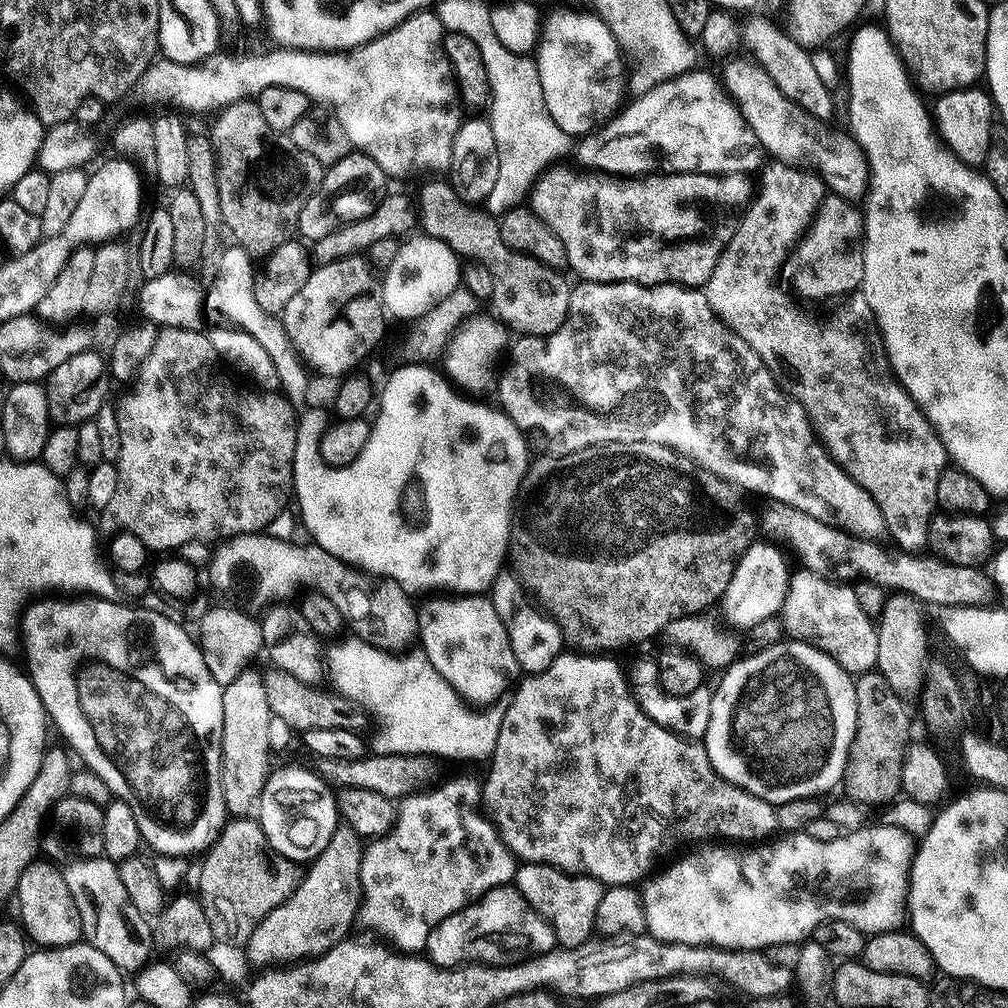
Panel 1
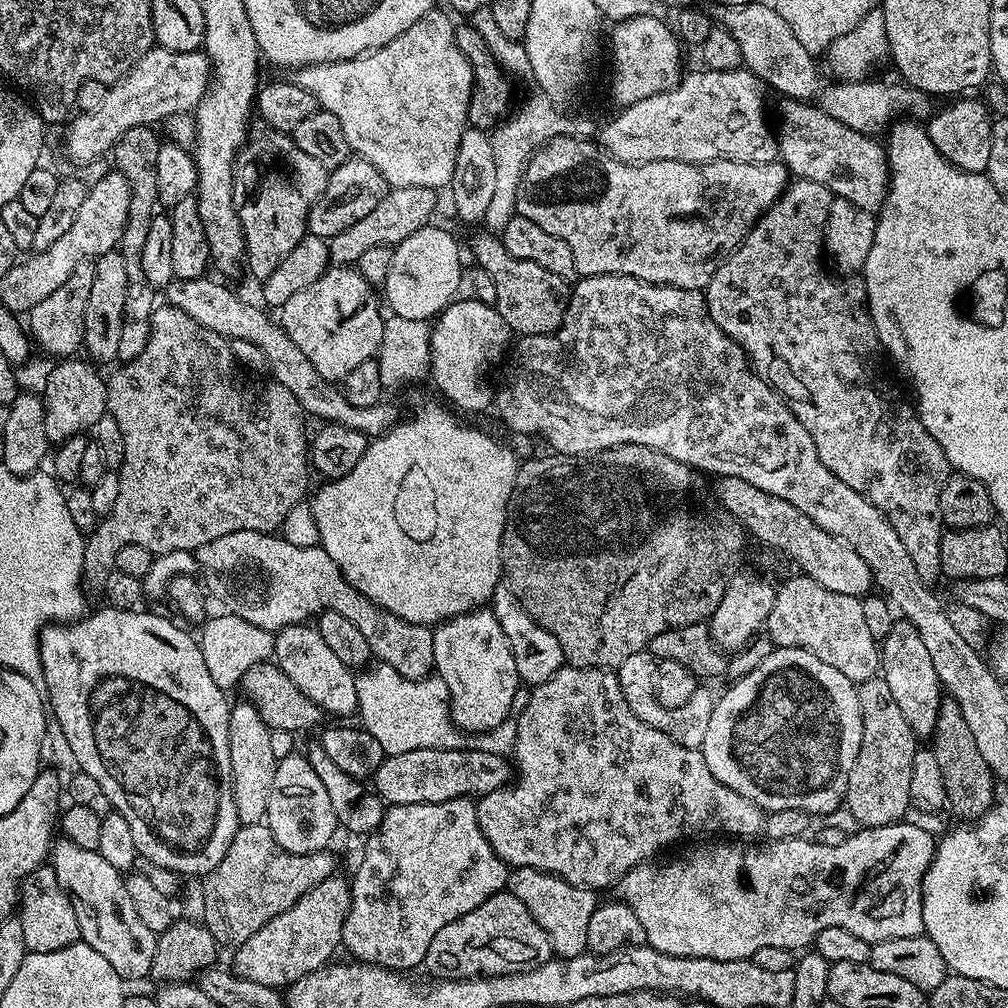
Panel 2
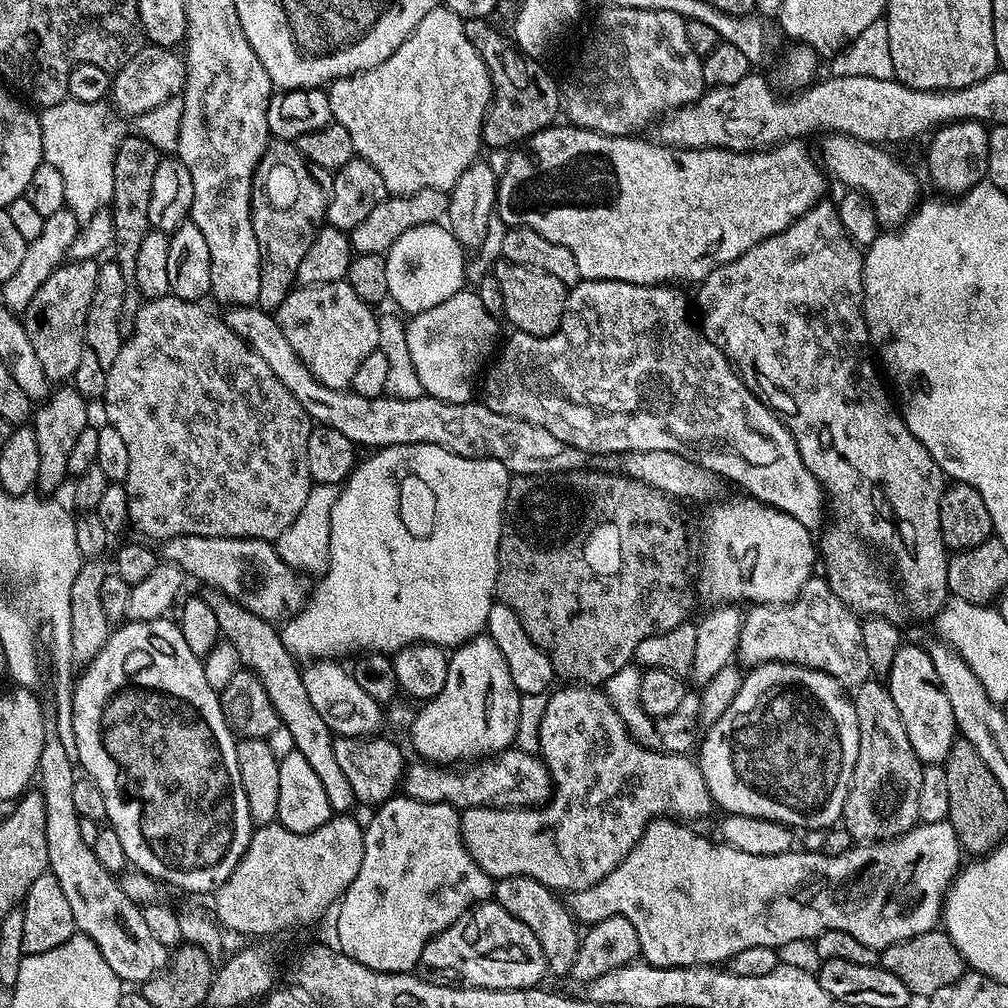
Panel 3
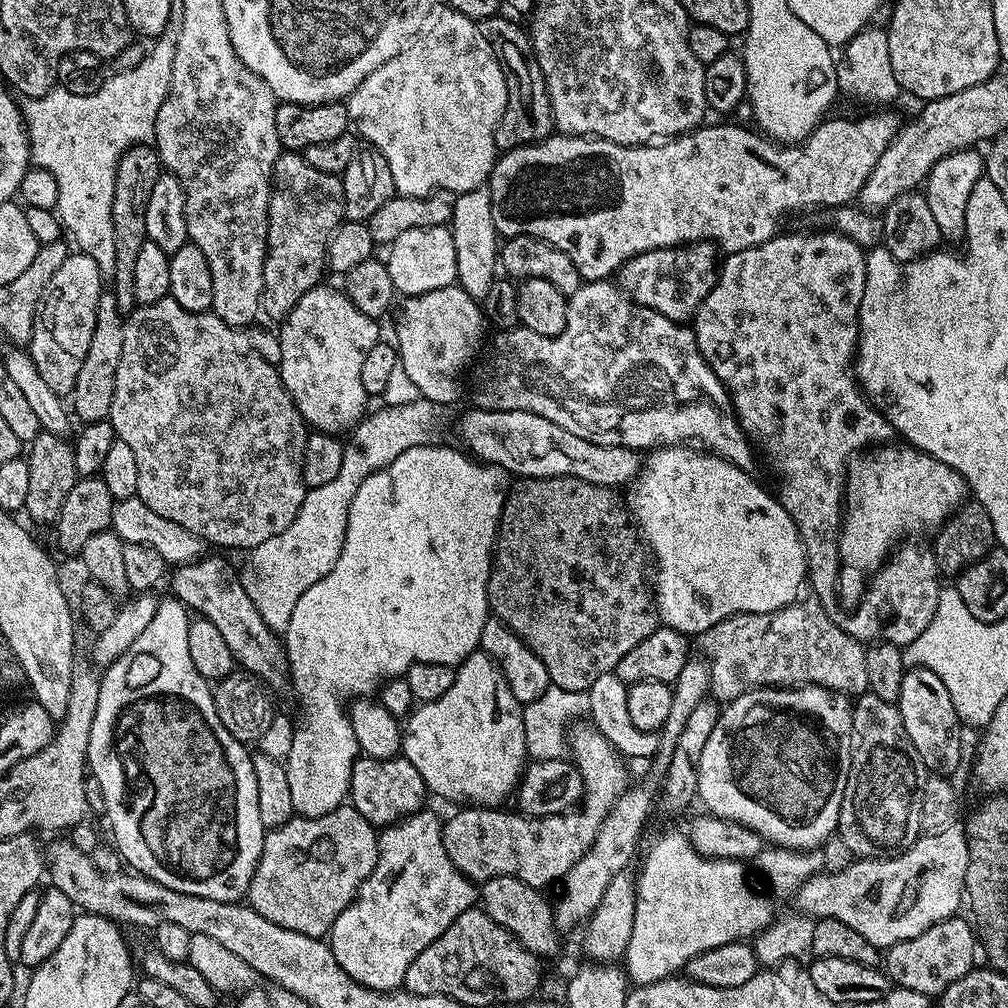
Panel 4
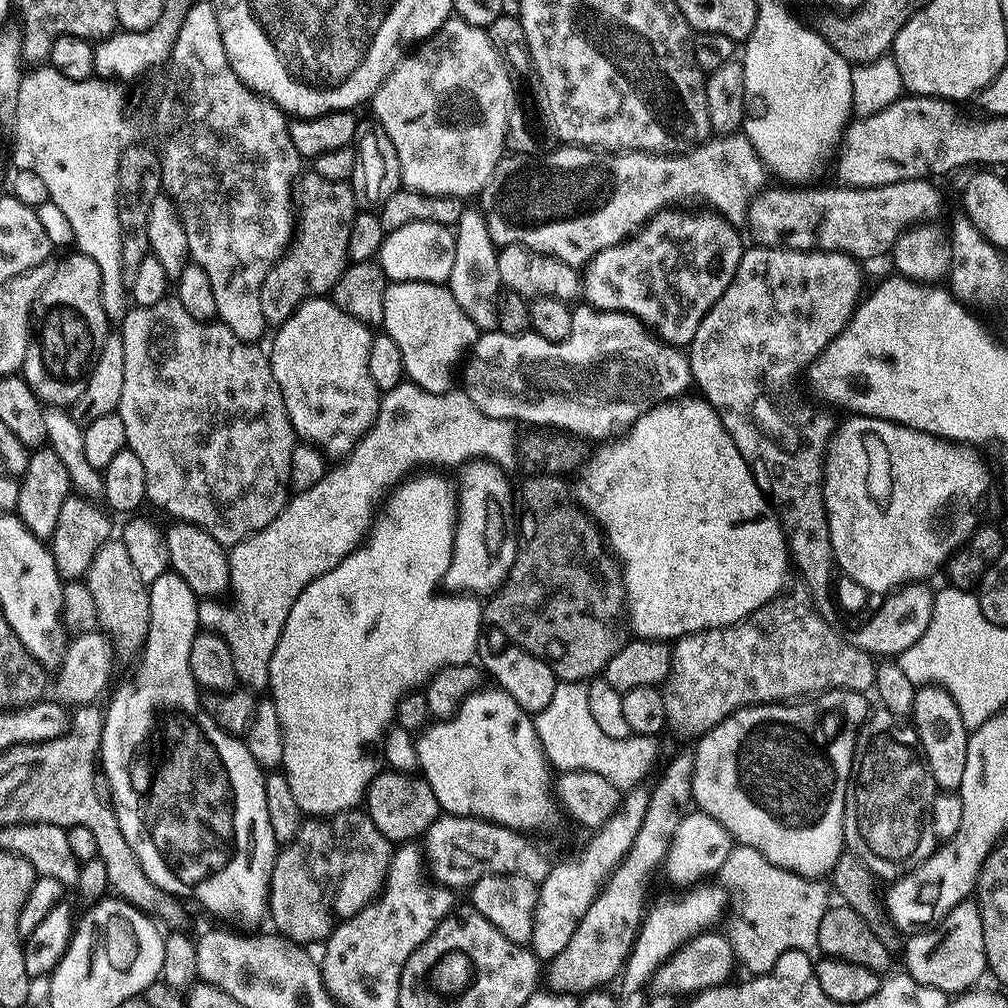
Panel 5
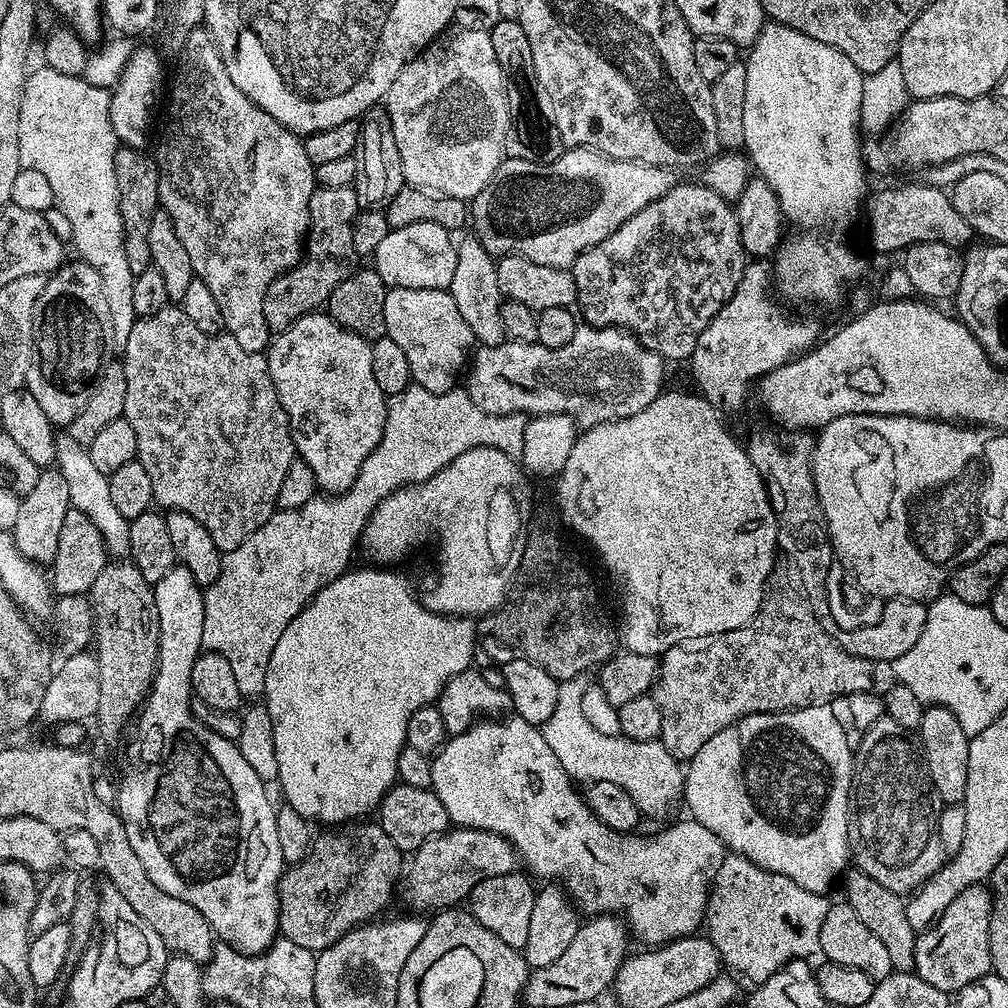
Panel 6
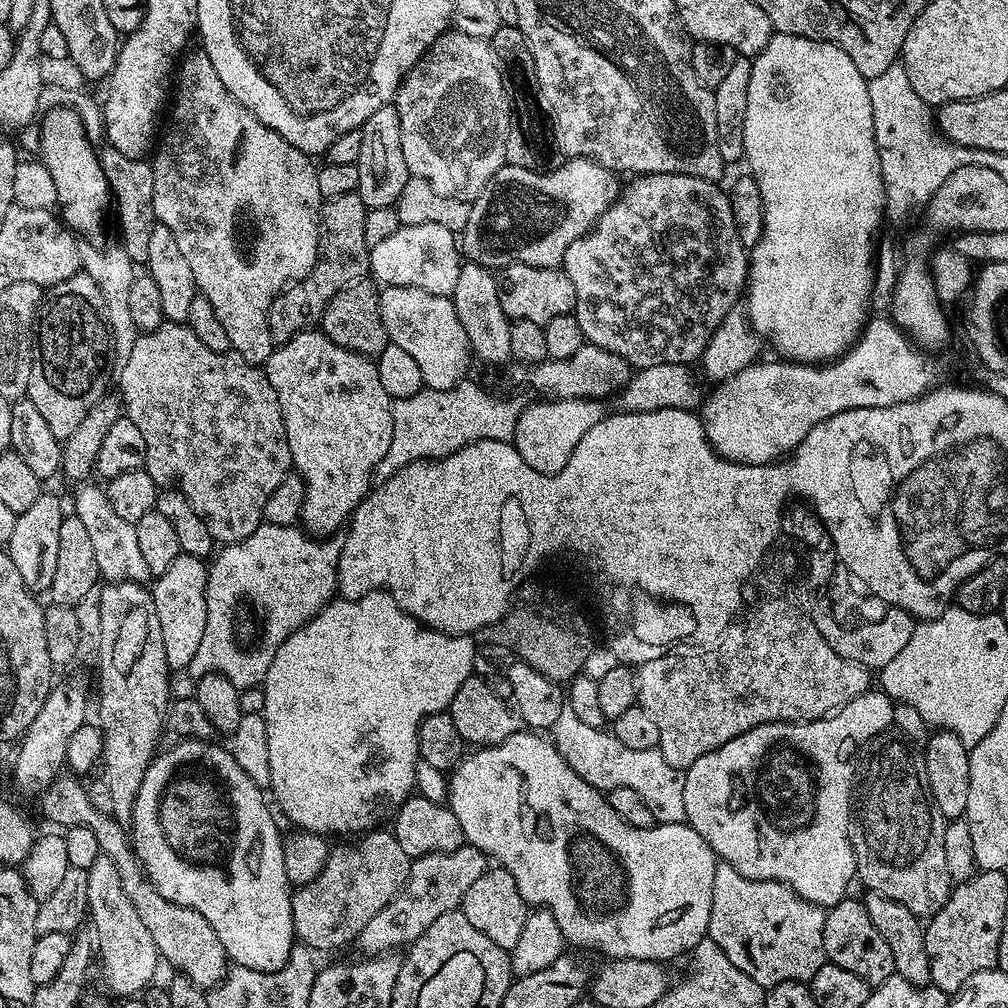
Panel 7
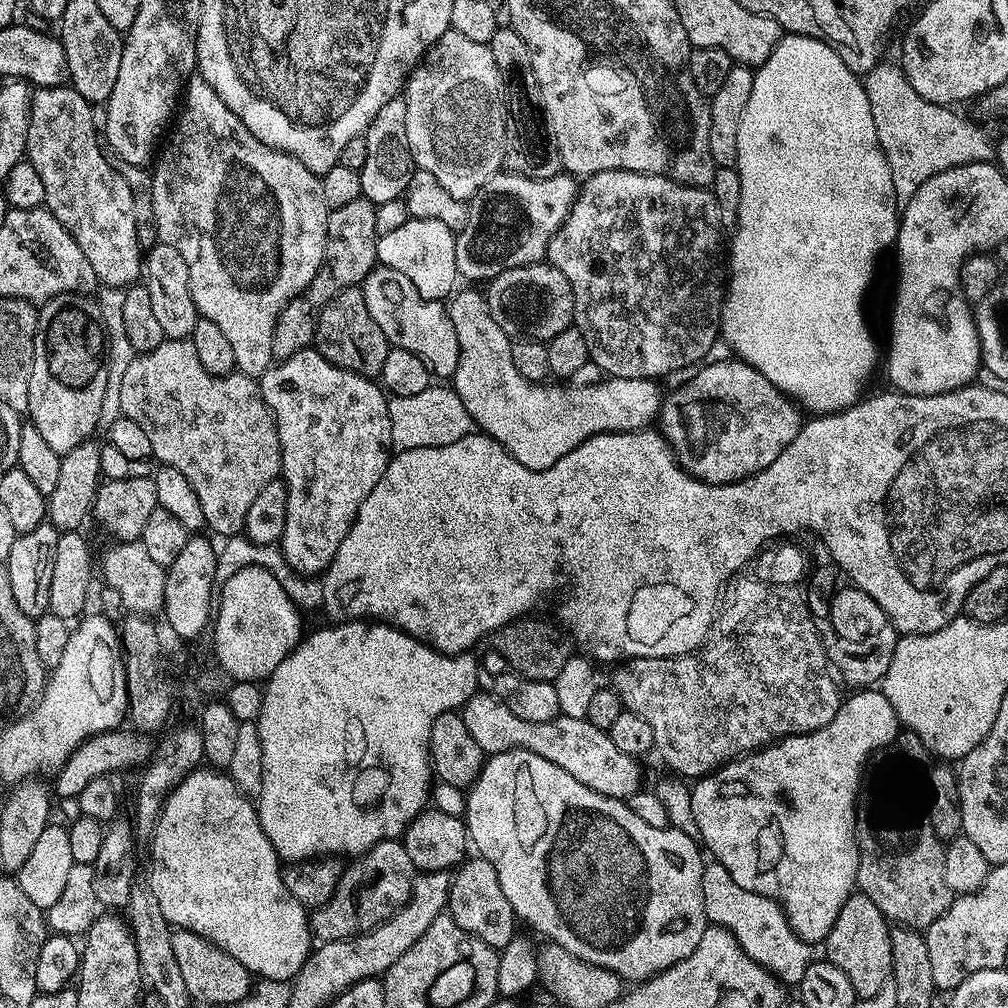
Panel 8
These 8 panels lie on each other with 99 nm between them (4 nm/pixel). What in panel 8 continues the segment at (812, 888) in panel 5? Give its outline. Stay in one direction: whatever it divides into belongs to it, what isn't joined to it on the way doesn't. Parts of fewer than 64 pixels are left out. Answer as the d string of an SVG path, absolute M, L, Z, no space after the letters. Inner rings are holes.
M713 860L704 868L703 898L709 923L731 933L747 956L771 972L781 983L799 985L814 955L810 950L811 945L790 926L780 904L764 895L743 889L721 863Z

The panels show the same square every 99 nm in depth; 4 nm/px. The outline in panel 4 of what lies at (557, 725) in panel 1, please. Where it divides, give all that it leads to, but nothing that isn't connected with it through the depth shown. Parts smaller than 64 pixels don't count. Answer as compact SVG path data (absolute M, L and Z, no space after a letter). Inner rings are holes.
M576 722L571 725L570 731L567 733L567 743L570 745L570 756L574 761L577 770L579 770L582 778L582 782L584 783L584 792L583 797L580 800L578 807L575 810L569 810L567 812L556 813L553 816L527 816L523 814L517 814L515 811L512 812L500 812L504 810L497 810L492 806L464 806L461 812L456 812L453 814L449 820L445 819L443 821L444 825L444 845L446 846L446 850L450 854L450 858L454 862L454 866L456 867L461 874L468 877L469 880L473 882L483 882L485 880L489 880L490 878L494 878L495 876L517 876L522 882L526 882L530 886L534 886L535 888L544 890L547 889L547 884L552 884L555 882L563 881L564 877L567 876L568 871L572 869L574 866L574 862L578 862L578 858L582 858L582 854L586 854L586 850L590 850L590 846L594 846L594 838L598 838L598 830L602 826L602 822L606 818L608 814L610 814L610 810L614 806L617 799L619 799L620 795L624 793L627 788L630 786L630 773L629 773L629 765L626 763L625 757L621 756L618 749L614 746L610 746L610 742L606 742L606 738L601 734L599 730L593 725L591 722Z

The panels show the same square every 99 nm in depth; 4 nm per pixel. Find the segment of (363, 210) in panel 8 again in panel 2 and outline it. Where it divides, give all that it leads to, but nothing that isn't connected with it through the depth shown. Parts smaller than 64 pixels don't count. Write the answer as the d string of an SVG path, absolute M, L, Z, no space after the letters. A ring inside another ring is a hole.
M267 126L253 127L240 153L236 155L232 193L236 195L240 225L244 231L246 268L262 282L274 274L278 262L302 242L308 232L308 212L322 194L329 169L323 168L310 154L298 150L291 135ZM256 164L264 164L259 168Z

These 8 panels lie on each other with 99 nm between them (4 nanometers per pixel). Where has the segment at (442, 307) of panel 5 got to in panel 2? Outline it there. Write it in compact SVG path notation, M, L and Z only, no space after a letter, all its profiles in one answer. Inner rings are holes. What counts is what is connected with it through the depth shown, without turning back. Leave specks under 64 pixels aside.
M475 298L467 299L453 300L431 325L430 379L436 383L437 390L445 396L443 399L453 409L461 413L484 412L494 404L494 388L493 385L488 385L488 371L500 359L505 359L513 343L514 333L510 326L506 326L506 318L502 318L502 314L498 314L493 305L483 304Z

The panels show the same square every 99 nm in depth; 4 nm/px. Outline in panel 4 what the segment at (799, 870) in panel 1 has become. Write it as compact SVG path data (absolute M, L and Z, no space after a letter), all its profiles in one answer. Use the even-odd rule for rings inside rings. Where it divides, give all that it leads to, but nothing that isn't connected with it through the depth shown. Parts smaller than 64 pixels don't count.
M959 823L941 832L929 832L917 838L909 848L887 858L856 858L840 871L820 871L795 889L796 904L801 913L825 920L838 918L858 930L876 948L887 950L898 942L918 938L930 926L948 920L961 911L964 879L968 865L968 833ZM664 832L648 848L648 853L639 861L640 872L636 877L636 905L634 906L634 934L630 934L630 946L626 953L626 971L633 985L658 982L667 976L677 975L690 958L714 946L726 946L737 942L748 942L760 935L772 924L772 904L752 888L748 872L738 860L723 860L703 856L692 845L691 839L680 832Z

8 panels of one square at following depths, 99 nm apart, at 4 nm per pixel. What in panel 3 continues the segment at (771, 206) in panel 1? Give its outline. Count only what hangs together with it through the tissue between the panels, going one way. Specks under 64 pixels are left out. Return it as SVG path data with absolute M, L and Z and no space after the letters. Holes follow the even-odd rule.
M825 198L818 201L813 208L806 210L806 214L802 214L793 224L786 226L786 230L773 236L767 236L762 242L750 246L746 254L718 266L718 270L714 270L703 280L699 285L700 316L704 319L702 331L707 340L714 342L728 355L728 361L740 373L748 389L755 396L760 397L787 426L798 446L798 454L802 454L802 462L806 462L810 474L814 474L814 478L824 490L827 503L830 505L831 520L832 516L833 520L832 529L829 532L819 533L821 536L818 536L818 552L822 557L822 564L828 567L826 579L832 587L833 594L857 614L884 616L888 620L904 622L909 612L916 620L929 619L928 621L931 621L939 616L950 599L946 578L950 550L944 545L940 525L940 495L946 487L946 477L944 471L938 466L938 462L930 458L926 446L922 446L922 442L918 442L918 438L910 434L903 415L898 411L897 405L896 408L892 405L892 400L888 397L883 382L880 381L881 373L878 371L878 364L874 359L873 349L870 347L868 327L862 307L864 303L864 252L846 234L842 226L840 209L833 201L831 204L830 200ZM856 535L865 536L866 539L881 544L888 551L888 556L892 559L893 566L896 567L896 576L900 579L900 592L886 577L868 576L868 556L864 553L863 546L858 541L852 540L852 536Z

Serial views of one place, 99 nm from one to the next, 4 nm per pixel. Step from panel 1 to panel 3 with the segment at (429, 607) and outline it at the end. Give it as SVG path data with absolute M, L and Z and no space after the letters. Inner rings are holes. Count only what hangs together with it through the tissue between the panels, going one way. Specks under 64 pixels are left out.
M486 634L475 636L472 640L459 645L448 657L446 686L442 694L427 701L419 713L413 715L410 725L412 748L421 761L431 764L456 766L461 762L482 760L499 752L511 749L516 743L516 731L519 724L520 691L510 678L510 666L502 658L502 650Z

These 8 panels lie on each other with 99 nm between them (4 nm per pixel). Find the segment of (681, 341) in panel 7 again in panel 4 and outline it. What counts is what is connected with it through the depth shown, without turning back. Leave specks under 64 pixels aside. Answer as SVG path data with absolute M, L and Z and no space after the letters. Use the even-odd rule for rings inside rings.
M698 240L691 244L678 244L674 248L655 248L630 258L619 270L618 284L643 308L677 322L688 322L695 317L706 294L714 290L717 271L717 245Z

